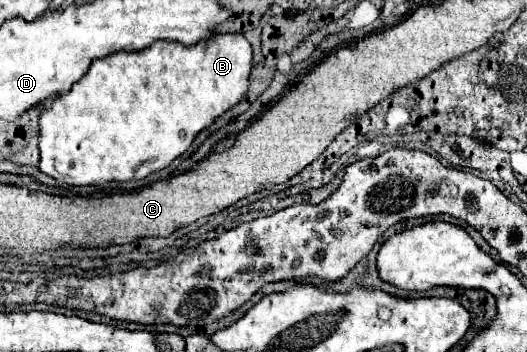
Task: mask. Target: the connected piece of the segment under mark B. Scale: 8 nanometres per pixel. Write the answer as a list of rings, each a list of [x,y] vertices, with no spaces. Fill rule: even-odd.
[[[216,35],[212,37],[208,43],[198,43],[198,45],[190,45],[184,47],[180,43],[170,43],[170,41],[156,41],[152,47],[144,49],[144,51],[136,51],[136,53],[126,53],[126,51],[118,51],[112,55],[106,55],[102,59],[92,61],[88,73],[76,81],[76,85],[72,85],[72,89],[60,97],[54,99],[50,109],[44,109],[40,115],[40,171],[54,177],[56,181],[64,183],[64,185],[72,185],[72,187],[82,187],[82,185],[102,185],[108,181],[132,181],[132,179],[144,179],[146,175],[160,171],[164,167],[168,167],[176,157],[184,155],[186,149],[192,145],[192,141],[196,139],[196,135],[210,127],[220,115],[224,115],[228,109],[232,109],[234,105],[238,105],[246,91],[248,91],[248,79],[250,79],[250,71],[252,71],[252,47],[250,43],[244,39],[244,35]]]

